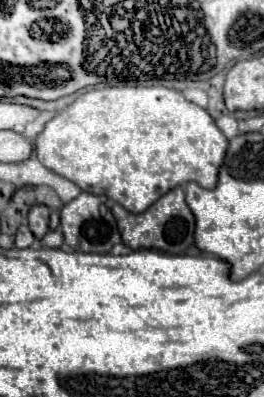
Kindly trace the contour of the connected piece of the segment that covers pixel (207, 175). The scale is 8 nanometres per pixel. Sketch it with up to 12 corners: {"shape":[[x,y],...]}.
{"shape":[[165,86],[89,90],[45,168],[133,214],[215,188],[227,138]]}

